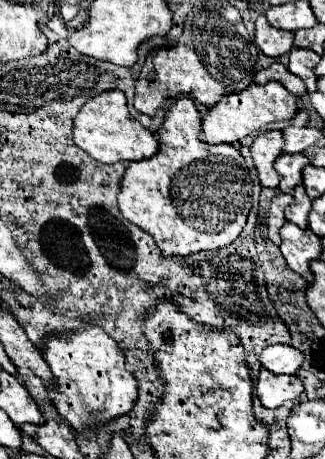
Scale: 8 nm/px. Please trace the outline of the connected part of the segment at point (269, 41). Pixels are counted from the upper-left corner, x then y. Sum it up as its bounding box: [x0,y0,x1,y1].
[256,16,294,56]

